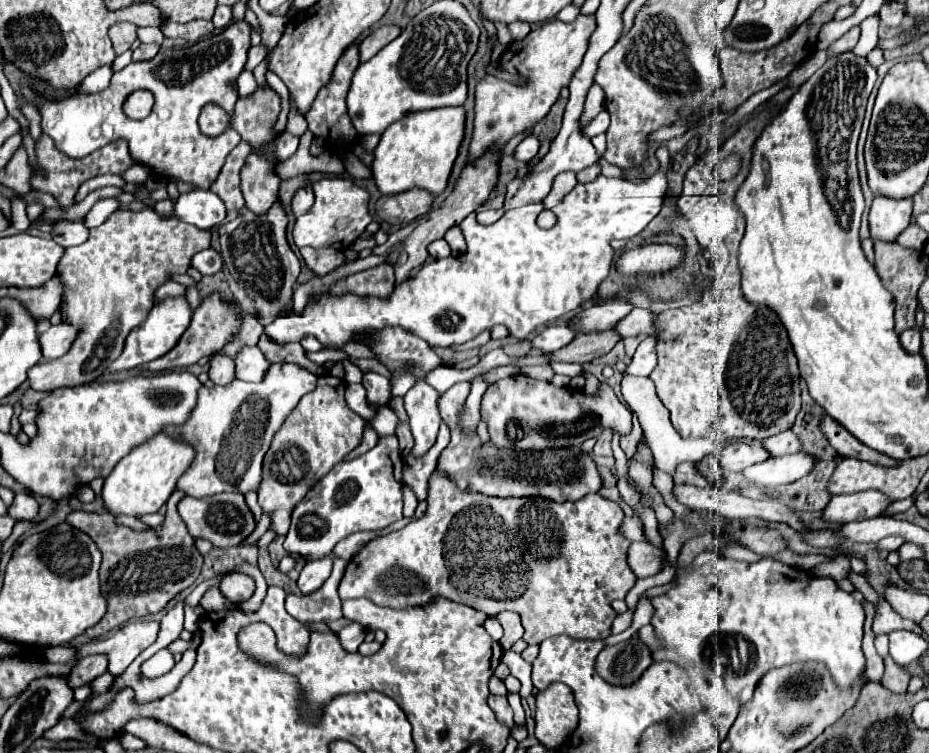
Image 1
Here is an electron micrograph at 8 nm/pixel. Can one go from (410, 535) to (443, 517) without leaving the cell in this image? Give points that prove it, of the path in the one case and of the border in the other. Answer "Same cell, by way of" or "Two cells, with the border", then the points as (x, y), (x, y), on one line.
Same cell, by way of (426, 524)

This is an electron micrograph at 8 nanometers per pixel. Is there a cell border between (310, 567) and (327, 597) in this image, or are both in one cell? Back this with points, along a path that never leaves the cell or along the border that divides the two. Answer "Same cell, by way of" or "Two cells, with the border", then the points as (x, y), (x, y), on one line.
Two cells, with the border (302, 595), (311, 595), (323, 587), (323, 584), (326, 583), (331, 575), (333, 559)

